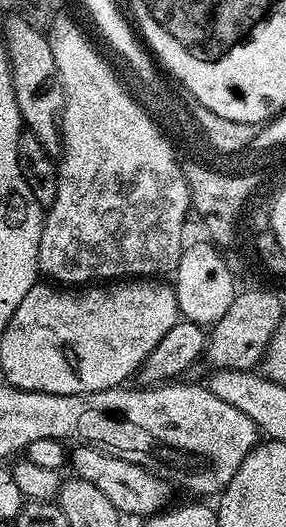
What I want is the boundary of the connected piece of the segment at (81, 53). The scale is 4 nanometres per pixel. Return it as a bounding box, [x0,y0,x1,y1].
[39,25,191,287]

